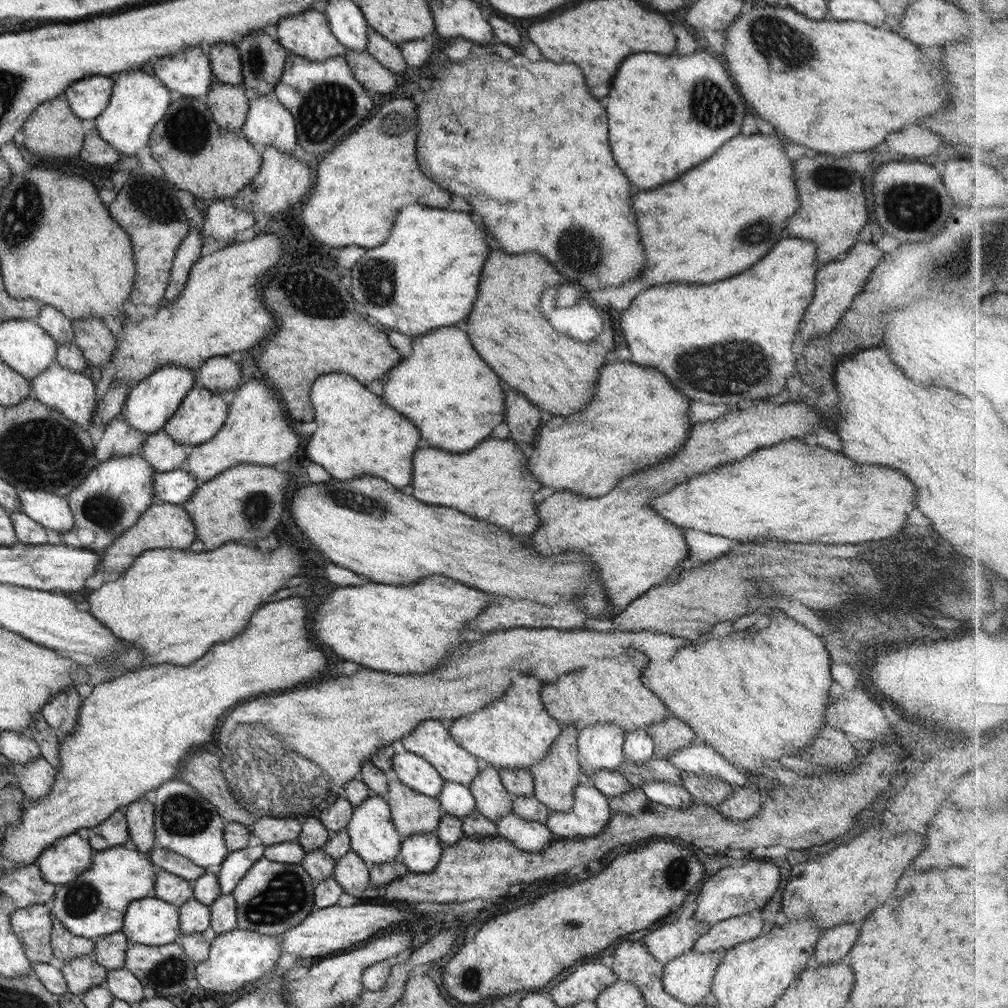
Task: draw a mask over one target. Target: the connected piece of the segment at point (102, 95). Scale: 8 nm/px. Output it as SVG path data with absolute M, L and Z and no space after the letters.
M88 76L76 81L65 92L65 98L70 102L71 110L80 119L91 122L103 114L113 93L113 76Z

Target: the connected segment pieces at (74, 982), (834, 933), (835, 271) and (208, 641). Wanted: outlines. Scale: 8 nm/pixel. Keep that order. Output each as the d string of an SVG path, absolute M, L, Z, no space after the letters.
M92 954L71 958L59 966L72 994L81 995L93 986L104 985L107 978L107 968L98 964Z
M842 924L826 929L817 940L812 962L815 965L840 962L840 958L844 958L848 950L854 946L858 932L860 930L854 924Z
M857 240L843 259L820 265L815 276L815 293L800 323L798 338L807 343L812 338L832 332L882 257L882 249L876 244Z
M226 543L211 551L189 549L147 550L135 560L130 569L106 581L99 590L88 596L90 612L118 638L144 654L143 667L160 664L190 666L204 657L213 645L236 638L246 626L250 616L274 596L282 584L294 578L304 564L298 548L280 544L274 552L254 550L242 544Z

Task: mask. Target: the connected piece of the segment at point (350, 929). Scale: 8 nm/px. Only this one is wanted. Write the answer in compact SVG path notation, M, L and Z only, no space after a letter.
M358 903L351 906L342 907L332 905L326 908L315 908L308 916L296 926L284 931L278 935L281 940L281 949L283 952L298 954L298 958L324 958L330 952L344 950L354 946L356 942L364 942L370 936L374 936L378 930L396 926L402 922L412 922L416 916L412 912L406 912L392 905L380 905L370 903Z

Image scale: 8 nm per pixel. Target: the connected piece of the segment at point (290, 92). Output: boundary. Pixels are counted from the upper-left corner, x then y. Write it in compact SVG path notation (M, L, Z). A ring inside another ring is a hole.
M289 53L284 72L273 92L280 104L293 114L297 143L314 154L328 152L340 144L342 134L348 136L374 108L370 92L354 78L342 56L312 62Z

